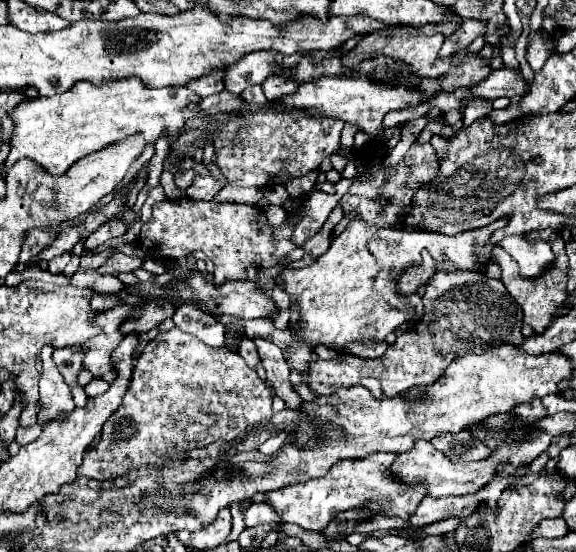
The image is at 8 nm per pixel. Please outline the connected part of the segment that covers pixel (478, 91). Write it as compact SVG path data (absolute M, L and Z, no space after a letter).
M502 66L500 70L494 70L490 74L490 80L486 80L482 88L474 88L474 94L488 100L496 100L500 96L508 96L508 98L524 96L528 94L528 82L514 68Z

